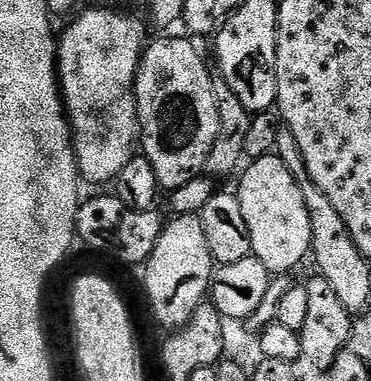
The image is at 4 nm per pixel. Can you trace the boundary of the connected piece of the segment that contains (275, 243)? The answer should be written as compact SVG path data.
M274 153L254 159L247 171L242 171L237 197L241 204L241 216L249 228L251 253L272 275L283 276L303 257L311 254L311 233L309 232L309 208L305 208L305 196L299 182L293 180L293 172Z

